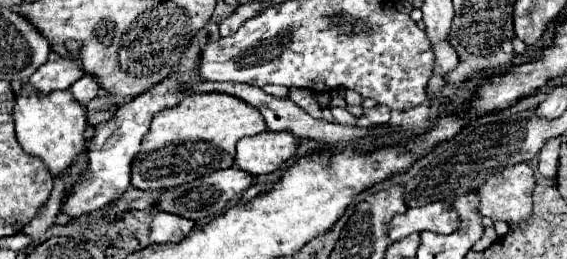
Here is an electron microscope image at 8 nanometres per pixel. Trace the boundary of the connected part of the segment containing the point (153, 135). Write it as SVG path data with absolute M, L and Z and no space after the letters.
M186 93L182 101L172 109L162 109L152 117L150 131L144 135L142 141L142 153L138 153L132 161L132 173L130 183L136 189L142 191L156 191L156 189L170 189L188 181L194 181L196 177L204 177L208 173L214 173L218 169L228 169L234 165L236 155L236 143L242 137L264 133L266 125L258 109L246 105L244 101L238 101L232 95L226 93Z

